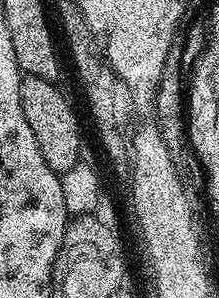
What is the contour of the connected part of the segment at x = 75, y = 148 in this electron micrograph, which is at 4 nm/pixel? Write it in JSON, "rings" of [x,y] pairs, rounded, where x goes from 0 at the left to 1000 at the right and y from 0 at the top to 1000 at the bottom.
{"rings":[[[100,258],[87,282],[87,349],[105,349],[105,389],[123,389],[142,443],[160,443],[160,470],[178,483],[178,510],[196,510],[196,537],[215,537],[224,560],[283,591],[374,540],[379,517],[370,409],[352,399],[352,369],[297,332],[297,315],[269,292],[260,275],[219,275],[205,262]]]}

